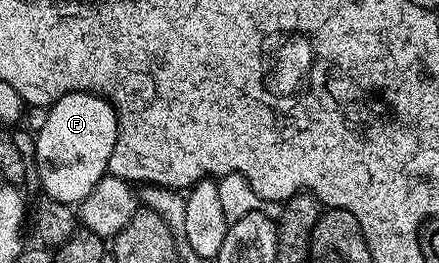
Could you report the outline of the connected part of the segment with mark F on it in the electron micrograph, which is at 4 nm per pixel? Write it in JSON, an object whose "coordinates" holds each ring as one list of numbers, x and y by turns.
{"coordinates":[[68,93,48,106,43,127,36,130,35,138,43,193,61,204,77,207,95,183,106,176,117,142,117,112,112,103,95,93]]}

